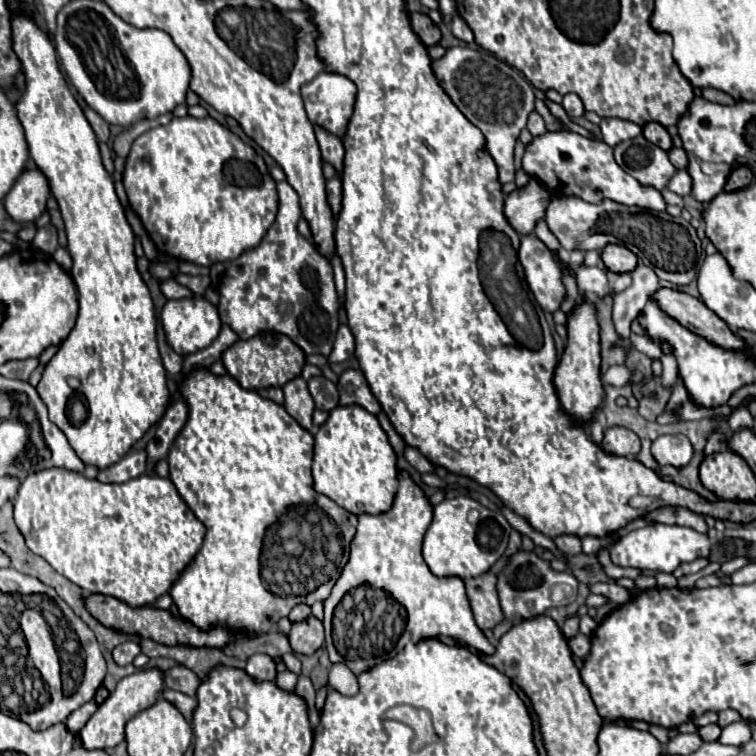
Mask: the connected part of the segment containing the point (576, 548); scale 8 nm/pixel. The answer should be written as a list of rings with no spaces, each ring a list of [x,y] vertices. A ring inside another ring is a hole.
[[[557,535],[553,541],[563,553],[581,553],[581,541],[577,535]]]

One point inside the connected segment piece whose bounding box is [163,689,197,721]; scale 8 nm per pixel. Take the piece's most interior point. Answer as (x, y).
(184, 703)

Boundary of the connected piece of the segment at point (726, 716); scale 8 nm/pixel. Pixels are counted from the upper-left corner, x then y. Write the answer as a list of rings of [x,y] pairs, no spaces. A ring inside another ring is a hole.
[[[725,709],[725,711],[719,713],[719,721],[717,721],[717,725],[727,727],[727,725],[731,725],[731,723],[735,723],[735,721],[741,721],[741,715],[739,715],[735,709]]]

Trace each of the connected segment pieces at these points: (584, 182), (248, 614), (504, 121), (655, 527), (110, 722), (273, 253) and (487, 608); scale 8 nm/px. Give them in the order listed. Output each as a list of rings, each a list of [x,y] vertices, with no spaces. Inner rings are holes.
[[[573,131],[545,133],[543,137],[535,137],[531,145],[527,145],[523,157],[525,173],[537,177],[549,191],[557,195],[575,195],[585,201],[601,201],[611,199],[621,205],[637,206],[641,209],[665,211],[667,203],[663,195],[655,187],[643,187],[637,179],[627,175],[613,159],[613,149],[603,141],[591,141]]]
[[[205,367],[189,371],[179,383],[179,393],[189,405],[189,417],[167,457],[169,479],[195,517],[207,527],[207,535],[197,557],[177,577],[169,595],[179,615],[199,629],[219,623],[263,635],[281,617],[287,617],[295,605],[313,605],[331,593],[339,571],[349,559],[349,541],[357,517],[343,507],[337,509],[335,501],[313,489],[313,437],[293,421],[285,407],[263,399],[255,391],[241,389],[233,377],[213,375]]]
[[[469,47],[447,49],[443,59],[433,61],[433,71],[459,111],[483,131],[487,139],[487,151],[499,169],[499,181],[513,181],[513,147],[519,139],[519,133],[527,127],[527,117],[535,111],[535,95],[525,75],[495,55]]]
[[[653,523],[653,525],[641,527],[637,531],[631,531],[609,547],[611,561],[615,565],[649,569],[649,571],[655,571],[655,573],[661,573],[661,571],[663,573],[673,573],[685,561],[695,561],[699,557],[709,557],[709,551],[711,551],[711,543],[709,543],[707,535],[697,533],[691,527],[661,525],[661,523]]]
[[[159,669],[153,671],[137,671],[117,683],[117,689],[105,699],[103,705],[93,713],[93,717],[85,723],[85,727],[77,733],[79,741],[85,749],[107,749],[115,747],[125,739],[125,723],[139,713],[141,709],[153,705],[153,701],[159,699],[163,689],[163,673]]]
[[[281,181],[277,183],[277,195],[279,211],[263,241],[227,263],[219,291],[219,317],[239,335],[239,339],[249,339],[261,331],[283,333],[307,355],[319,353],[327,357],[339,327],[333,267],[317,253],[309,239],[297,233],[301,207],[293,187],[287,181]],[[281,303],[289,303],[289,309],[279,311]]]
[[[513,530],[509,537],[507,550],[490,571],[485,575],[479,575],[479,577],[463,579],[463,583],[467,587],[467,597],[469,597],[469,603],[471,603],[475,623],[483,631],[493,629],[501,621],[501,607],[499,607],[496,589],[497,574],[503,569],[508,558],[516,553],[521,546],[521,534]]]

